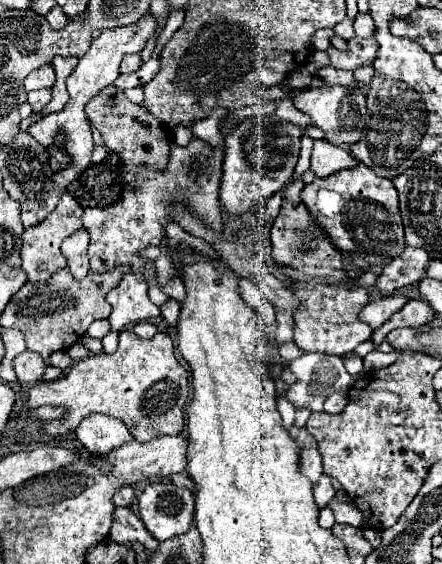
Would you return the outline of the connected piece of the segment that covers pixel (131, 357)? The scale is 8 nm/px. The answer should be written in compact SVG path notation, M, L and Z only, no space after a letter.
M123 330L119 334L119 348L115 354L101 352L97 356L95 354L87 356L85 360L71 366L71 372L67 376L53 380L53 382L37 382L29 390L29 408L39 408L43 404L51 404L51 406L65 406L69 410L65 420L43 422L47 434L51 434L51 436L67 434L67 430L77 428L85 416L89 416L93 412L101 412L101 414L119 418L129 428L131 436L137 442L149 442L149 440L159 438L159 436L175 436L175 434L183 432L183 428L185 428L183 408L187 404L187 394L189 394L187 370L175 358L171 338L163 332L159 332L153 340L141 340L139 336L135 336L135 332Z

